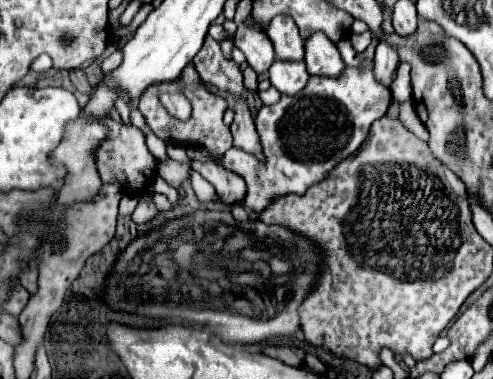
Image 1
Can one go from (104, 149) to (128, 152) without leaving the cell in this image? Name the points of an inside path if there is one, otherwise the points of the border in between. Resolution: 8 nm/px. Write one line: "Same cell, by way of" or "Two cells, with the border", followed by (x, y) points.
Same cell, by way of (116, 144)

